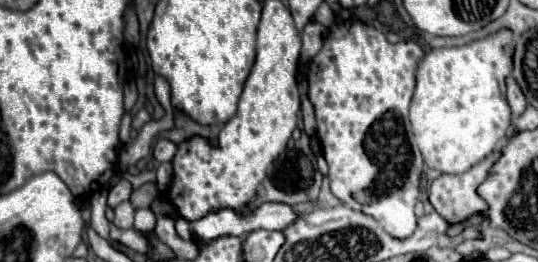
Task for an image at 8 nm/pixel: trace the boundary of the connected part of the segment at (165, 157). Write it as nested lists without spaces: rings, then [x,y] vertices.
[[[158,138],[154,148],[152,148],[152,154],[154,154],[154,158],[158,162],[170,162],[174,158],[174,154],[176,154],[176,144],[166,140],[166,138]]]

